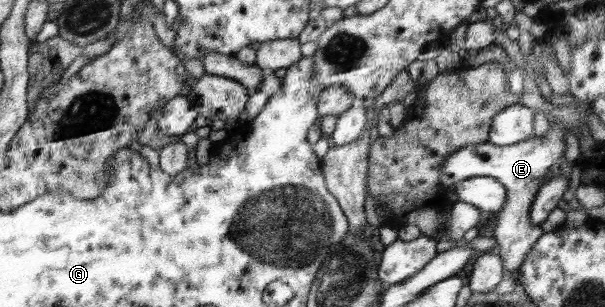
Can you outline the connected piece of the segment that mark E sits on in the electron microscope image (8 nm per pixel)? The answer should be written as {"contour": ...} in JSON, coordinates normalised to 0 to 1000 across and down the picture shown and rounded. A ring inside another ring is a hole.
{"contour":[[[886,130],[886,147],[878,160],[878,179],[864,176],[871,244],[866,248],[866,290],[860,345],[878,365],[884,355],[899,365],[909,407],[907,427],[899,443],[893,450],[881,446],[843,476],[815,472],[810,459],[798,472],[775,472],[747,498],[747,505],[740,505],[731,534],[731,593],[739,609],[762,586],[779,583],[779,577],[815,577],[815,583],[825,586],[835,606],[836,658],[823,694],[815,772],[825,798],[821,821],[830,837],[833,873],[845,883],[845,896],[855,925],[860,925],[856,902],[871,824],[878,818],[884,788],[901,759],[893,736],[879,723],[876,681],[886,648],[886,635],[889,635],[889,619],[896,609],[898,580],[911,564],[911,550],[917,544],[917,534],[932,511],[936,459],[931,420],[940,414],[942,427],[959,450],[952,407],[955,401],[969,401],[969,388],[962,378],[965,365],[924,352],[902,326],[891,296],[891,280],[884,267],[888,238],[884,238],[884,225],[878,221],[874,199],[881,186],[898,218],[896,186],[916,176],[914,150],[906,143],[893,147],[891,130]]]}

